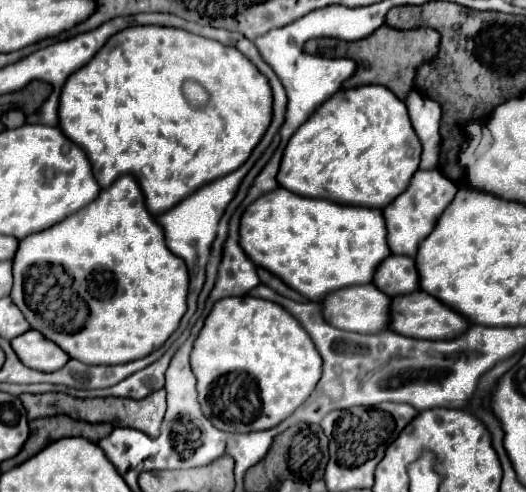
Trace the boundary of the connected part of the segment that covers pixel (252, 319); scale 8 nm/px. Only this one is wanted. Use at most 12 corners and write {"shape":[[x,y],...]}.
{"shape":[[217,301],[191,351],[215,429],[279,425],[321,365],[291,313]]}

